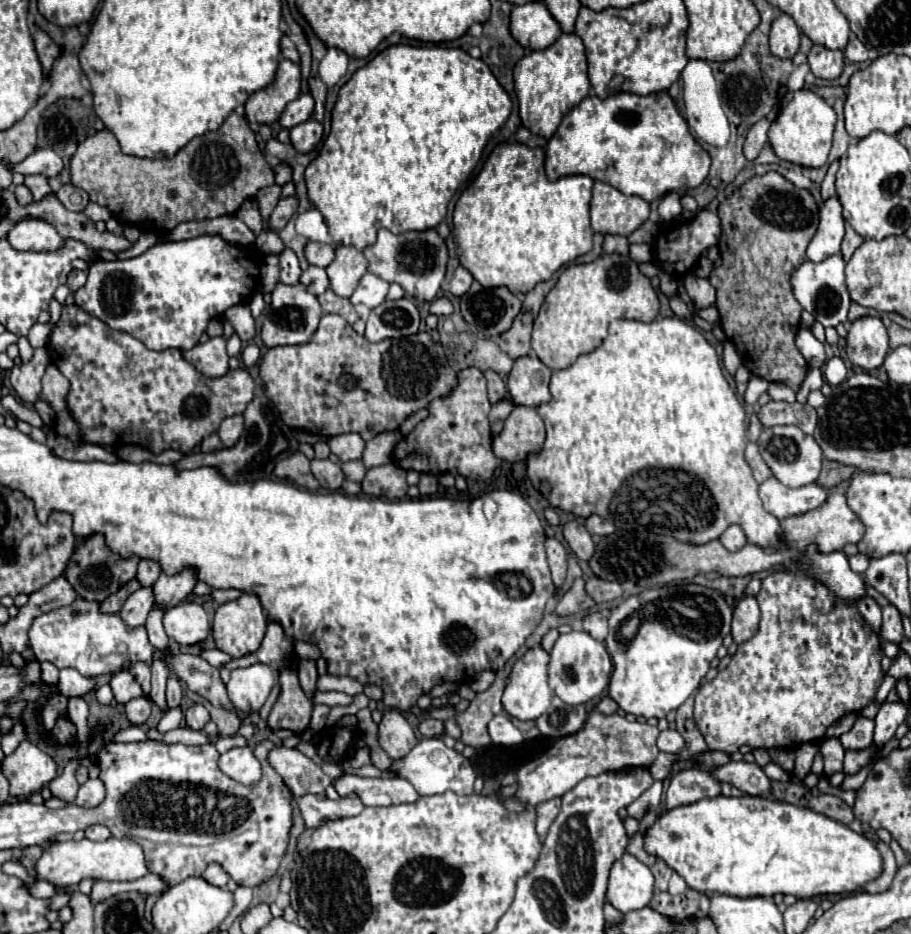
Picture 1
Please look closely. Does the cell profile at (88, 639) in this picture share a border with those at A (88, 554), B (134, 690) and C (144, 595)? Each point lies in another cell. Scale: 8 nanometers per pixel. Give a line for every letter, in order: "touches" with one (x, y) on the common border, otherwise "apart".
A: touches (89, 600)
B: touches (118, 671)
C: touches (126, 623)

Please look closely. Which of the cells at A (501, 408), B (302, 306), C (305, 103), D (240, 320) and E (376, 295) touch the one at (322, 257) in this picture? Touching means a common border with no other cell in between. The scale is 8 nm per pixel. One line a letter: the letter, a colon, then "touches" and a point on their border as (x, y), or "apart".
A: apart
B: apart
C: apart
D: apart
E: apart

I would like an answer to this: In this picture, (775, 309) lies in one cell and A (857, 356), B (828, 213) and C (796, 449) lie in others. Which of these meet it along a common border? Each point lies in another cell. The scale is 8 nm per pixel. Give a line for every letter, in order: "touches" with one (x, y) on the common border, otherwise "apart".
A: apart
B: touches (816, 230)
C: apart

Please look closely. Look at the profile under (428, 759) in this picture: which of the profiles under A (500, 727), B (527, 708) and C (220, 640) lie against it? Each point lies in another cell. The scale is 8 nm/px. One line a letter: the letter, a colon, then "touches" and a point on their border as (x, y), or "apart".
A: apart
B: apart
C: apart

